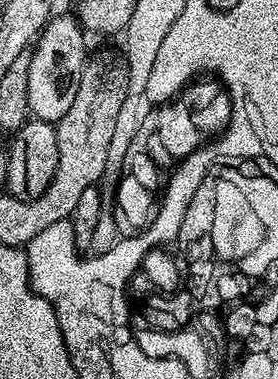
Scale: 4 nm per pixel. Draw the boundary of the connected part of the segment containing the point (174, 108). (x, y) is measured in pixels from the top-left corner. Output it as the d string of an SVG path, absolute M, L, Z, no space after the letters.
M218 66L215 70L207 70L203 78L190 83L172 100L150 110L131 142L128 159L121 168L122 173L152 182L157 176L157 164L168 169L174 162L190 156L196 148L220 136L229 125L233 109L230 92L225 89L227 83L224 69Z

